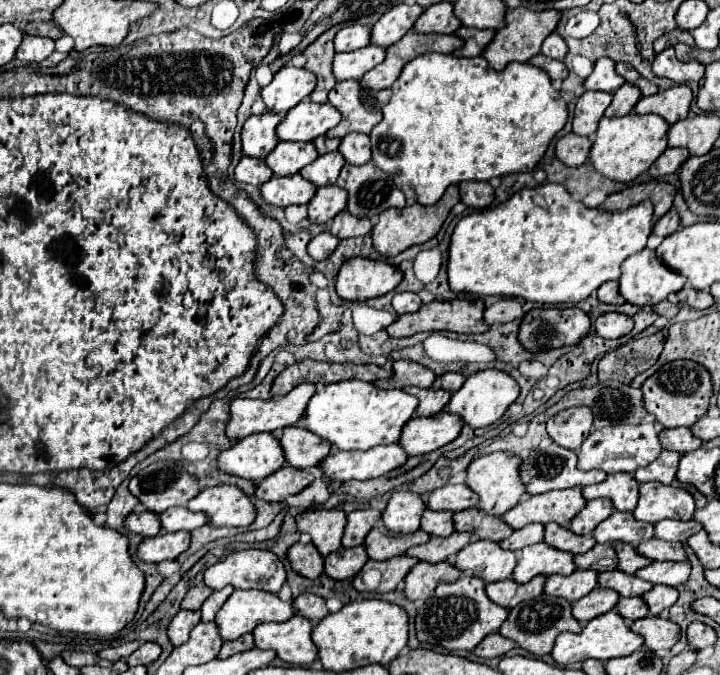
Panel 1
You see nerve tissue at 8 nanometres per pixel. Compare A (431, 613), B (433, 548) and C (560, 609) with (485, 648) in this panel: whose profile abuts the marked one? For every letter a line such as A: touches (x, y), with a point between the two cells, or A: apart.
A: touches (483, 639)
B: apart
C: touches (506, 637)

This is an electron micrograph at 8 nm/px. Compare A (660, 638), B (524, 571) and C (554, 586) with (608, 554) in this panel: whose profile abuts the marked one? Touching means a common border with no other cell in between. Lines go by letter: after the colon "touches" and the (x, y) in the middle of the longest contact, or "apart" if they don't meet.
A: apart
B: touches (574, 562)
C: touches (588, 569)

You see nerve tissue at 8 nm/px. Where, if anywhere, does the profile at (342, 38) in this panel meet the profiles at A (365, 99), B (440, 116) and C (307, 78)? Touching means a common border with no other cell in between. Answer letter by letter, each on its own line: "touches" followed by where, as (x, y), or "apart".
A: apart
B: apart
C: apart

